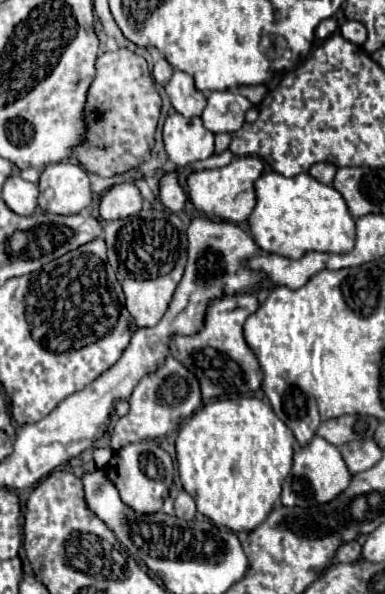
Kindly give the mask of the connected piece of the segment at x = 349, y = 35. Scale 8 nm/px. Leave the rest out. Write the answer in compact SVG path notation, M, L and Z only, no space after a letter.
M356 20L344 22L344 24L340 26L340 34L342 34L346 40L350 40L352 44L358 44L358 46L362 46L362 44L366 42L366 28L364 28L364 24L360 24L360 22L356 22Z

